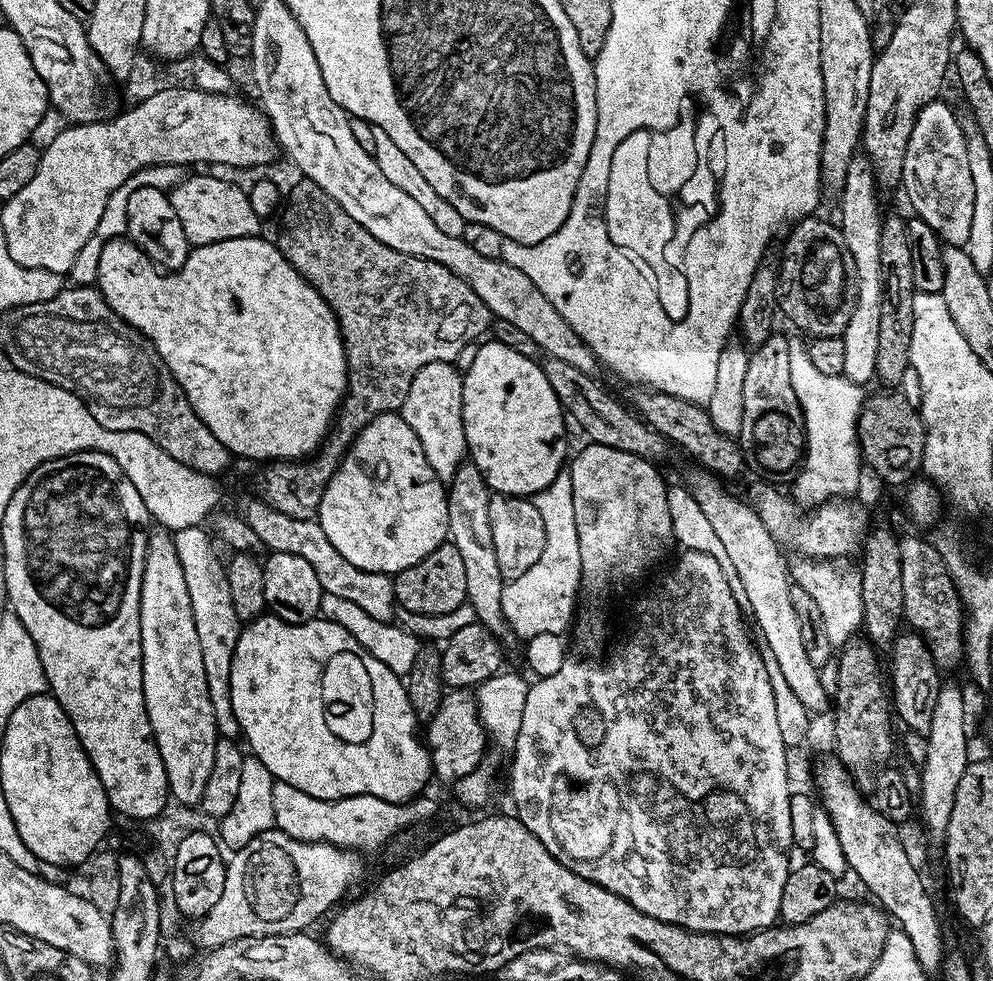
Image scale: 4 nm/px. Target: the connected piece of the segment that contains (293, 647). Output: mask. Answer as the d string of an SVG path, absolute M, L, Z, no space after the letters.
M265 614L257 620L247 621L240 629L240 637L234 646L233 662L230 667L230 703L234 716L242 733L242 740L248 743L247 751L260 759L260 764L269 772L267 775L273 781L294 786L294 790L302 790L302 794L310 794L310 798L319 800L341 800L351 796L373 796L382 798L386 802L405 804L408 800L415 800L425 791L428 779L433 779L431 758L421 733L416 733L418 721L414 710L410 706L410 698L405 681L396 676L378 662L342 626L323 618L307 620L304 624L288 624L276 616Z

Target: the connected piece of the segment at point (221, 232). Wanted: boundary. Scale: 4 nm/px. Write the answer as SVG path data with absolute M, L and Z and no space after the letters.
M185 175L184 179L171 189L170 195L174 214L178 214L178 222L182 222L182 230L189 245L246 238L261 231L262 217L254 214L254 206L250 206L247 191L220 176Z

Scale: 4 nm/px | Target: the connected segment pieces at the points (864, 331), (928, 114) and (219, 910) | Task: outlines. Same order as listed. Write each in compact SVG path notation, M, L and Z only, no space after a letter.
M857 154L846 170L846 186L838 194L840 200L840 220L838 227L844 236L844 250L848 259L854 262L856 275L856 301L854 314L846 322L842 346L846 353L843 362L844 377L855 384L867 385L876 375L878 362L878 321L882 315L882 262L878 240L880 238L880 200L876 197L878 185L872 161L867 155Z
M937 98L931 100L926 106L922 106L922 110L916 116L914 122L914 130L910 134L910 142L906 146L906 158L904 159L904 179L902 181L902 189L908 195L908 200L912 203L912 208L919 219L925 220L927 224L936 231L937 236L941 241L948 246L964 246L970 235L971 219L974 215L974 181L970 174L969 159L967 158L967 136L965 135L961 119L957 119L955 114L952 113L952 108L948 104L943 104L943 99Z
M279 830L258 834L246 846L235 849L231 860L227 861L221 897L208 913L193 923L196 925L190 931L190 939L197 949L211 950L251 936L273 936L311 929L311 924L319 916L327 917L349 895L348 887L360 876L359 859L361 857L351 848L335 848L333 844L290 838Z

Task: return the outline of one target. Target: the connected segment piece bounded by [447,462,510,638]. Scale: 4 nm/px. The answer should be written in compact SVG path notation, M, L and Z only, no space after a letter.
M465 462L455 472L448 486L447 522L450 542L457 547L465 564L467 605L472 608L475 621L481 623L493 635L504 638L510 629L502 609L502 590L505 579L498 567L494 540L491 537L489 498L491 489L475 464Z

